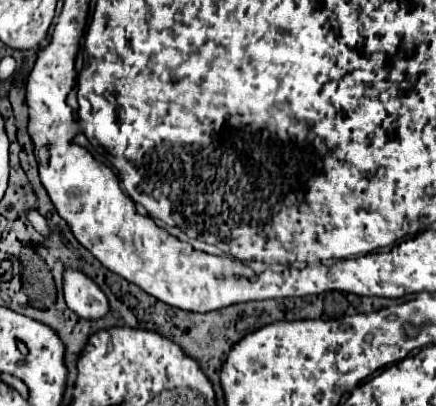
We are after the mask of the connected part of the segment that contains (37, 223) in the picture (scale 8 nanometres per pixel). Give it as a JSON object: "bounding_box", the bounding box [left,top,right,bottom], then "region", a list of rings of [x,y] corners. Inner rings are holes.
{"bounding_box":[27,209,49,235],"region":[[[29,209],[27,211],[27,221],[41,233],[41,235],[47,235],[49,233],[49,227],[47,227],[47,221],[45,221],[45,217],[41,217],[39,215],[39,211],[37,209]]]}

